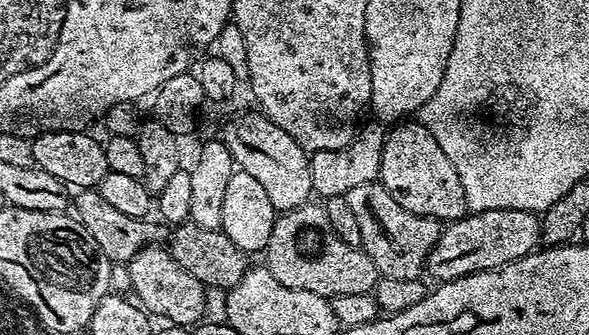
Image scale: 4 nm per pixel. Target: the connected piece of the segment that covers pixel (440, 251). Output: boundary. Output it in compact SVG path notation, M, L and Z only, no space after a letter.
M517 209L469 212L461 221L453 221L441 228L438 243L434 243L428 256L426 269L437 277L437 282L453 281L471 273L501 269L503 265L533 252L540 244L540 217L537 214Z

